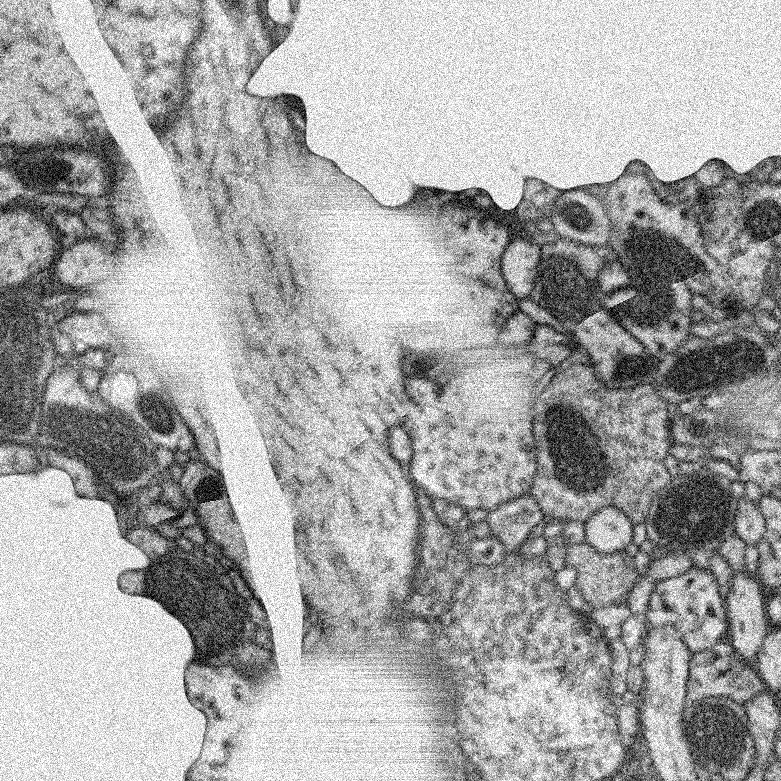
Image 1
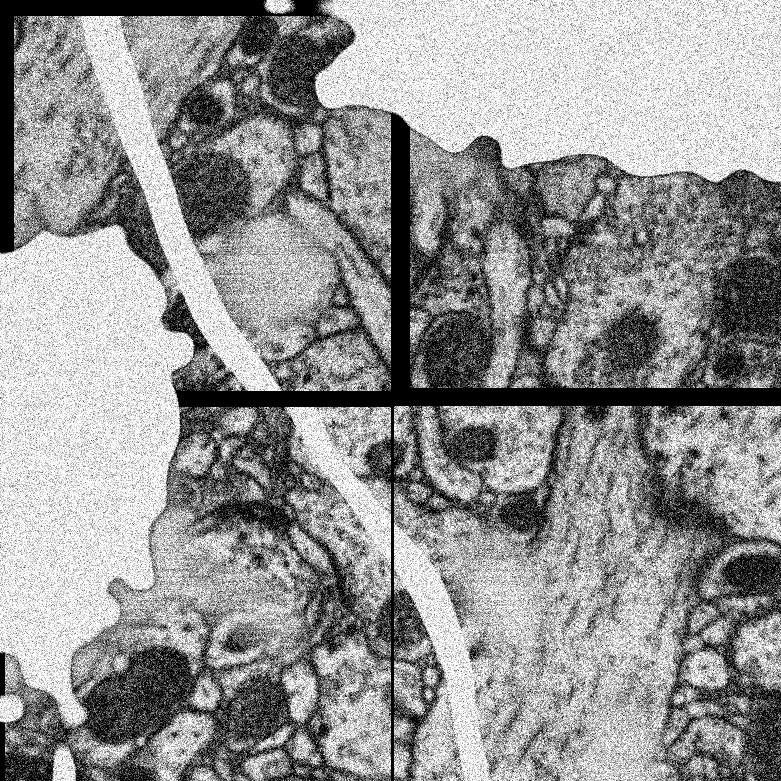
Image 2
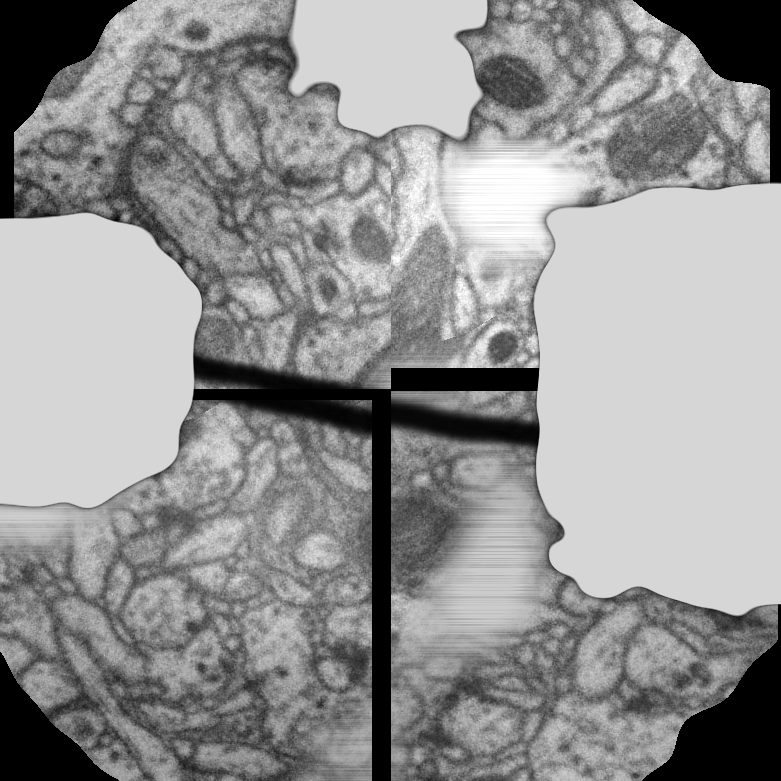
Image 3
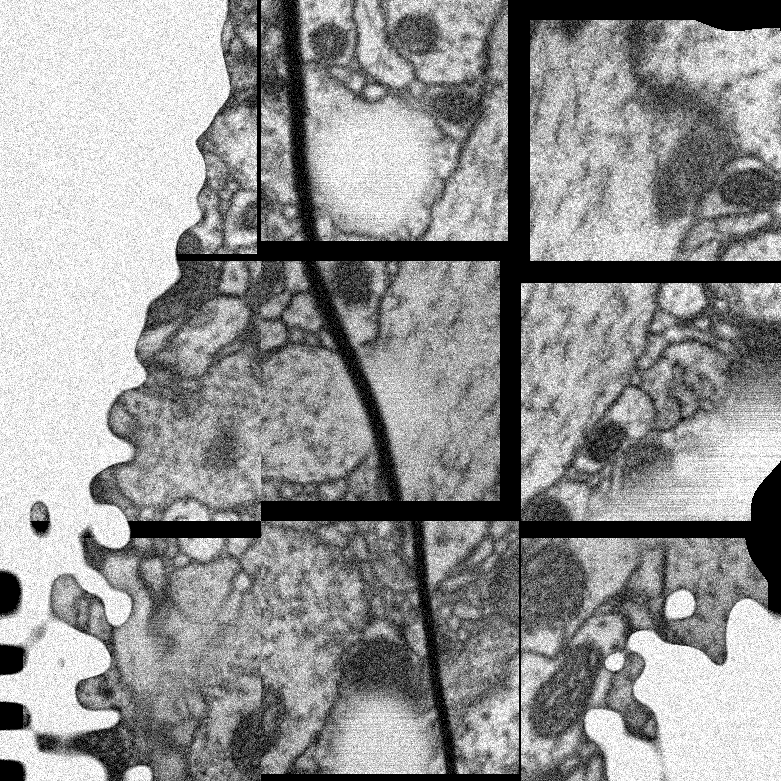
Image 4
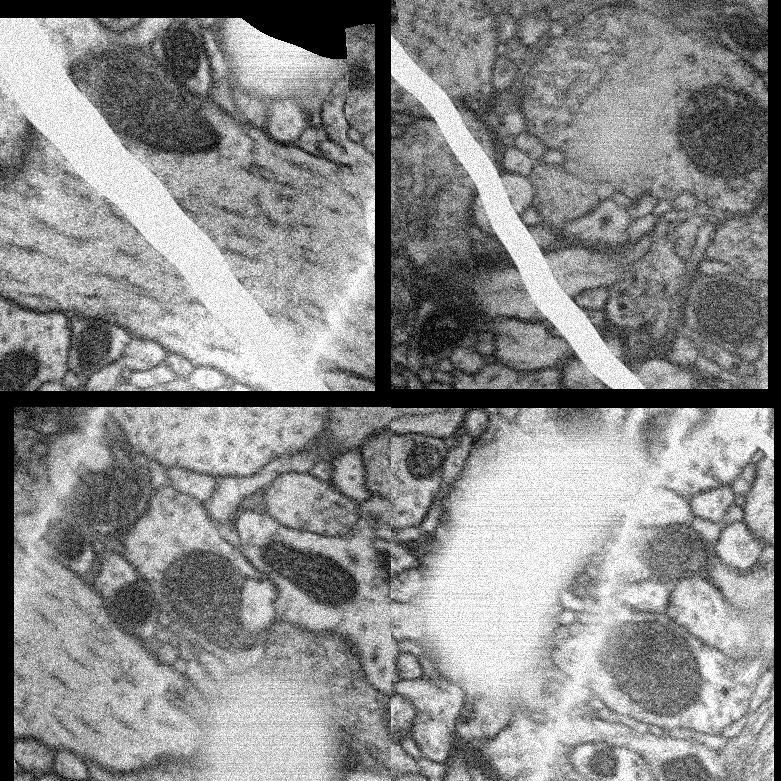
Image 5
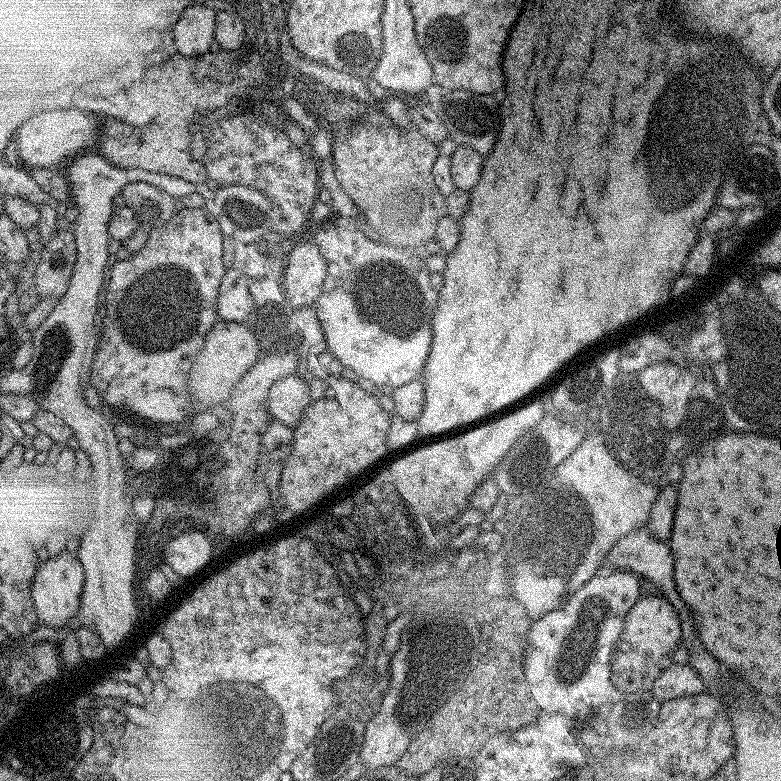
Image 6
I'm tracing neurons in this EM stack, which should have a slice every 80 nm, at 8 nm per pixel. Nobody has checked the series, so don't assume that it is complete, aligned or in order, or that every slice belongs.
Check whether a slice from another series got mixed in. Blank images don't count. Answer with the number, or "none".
3

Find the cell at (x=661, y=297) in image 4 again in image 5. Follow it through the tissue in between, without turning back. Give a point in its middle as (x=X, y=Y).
(x=286, y=122)

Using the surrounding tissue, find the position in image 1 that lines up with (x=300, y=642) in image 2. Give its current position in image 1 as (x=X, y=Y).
(x=519, y=219)

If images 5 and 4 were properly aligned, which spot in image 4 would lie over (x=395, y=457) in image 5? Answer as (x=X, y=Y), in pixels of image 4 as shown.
(x=328, y=13)

